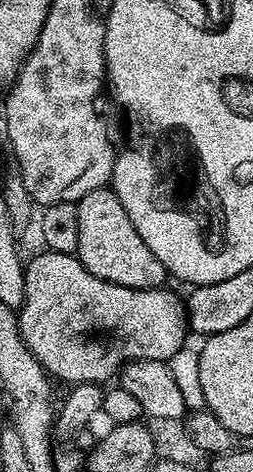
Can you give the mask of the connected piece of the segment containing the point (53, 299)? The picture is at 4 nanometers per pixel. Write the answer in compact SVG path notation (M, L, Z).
M46 250L26 261L23 277L25 294L17 309L19 333L39 365L47 369L56 381L64 380L64 385L106 385L118 377L120 368L128 361L168 362L188 343L189 325L184 301L167 292L166 287L137 290L129 286L117 286L97 278L97 274L89 274L78 255Z

